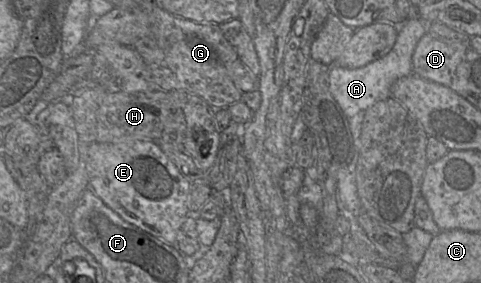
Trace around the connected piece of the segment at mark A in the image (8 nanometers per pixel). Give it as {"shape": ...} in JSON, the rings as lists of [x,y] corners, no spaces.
{"shape":[[[413,16],[413,17],[410,17],[408,18],[406,21],[403,22],[402,25],[399,26],[399,32],[398,32],[398,36],[397,36],[397,39],[396,39],[396,42],[394,44],[394,47],[392,48],[392,50],[387,54],[385,55],[384,57],[376,60],[376,61],[373,61],[363,67],[360,67],[360,68],[354,68],[354,69],[350,69],[350,68],[344,68],[344,67],[341,67],[337,64],[332,64],[330,66],[330,69],[329,69],[329,76],[328,76],[328,85],[329,85],[329,90],[332,94],[332,96],[335,98],[335,100],[338,102],[338,104],[340,105],[341,109],[343,110],[347,120],[348,120],[348,123],[350,125],[350,129],[351,129],[351,133],[352,133],[352,136],[353,136],[353,141],[354,141],[354,155],[353,155],[353,159],[355,157],[355,152],[357,153],[360,153],[361,151],[361,129],[362,129],[362,123],[363,123],[363,119],[364,119],[364,116],[365,116],[365,113],[366,111],[368,110],[368,108],[370,108],[372,105],[374,105],[375,103],[377,103],[378,101],[380,100],[384,100],[386,98],[388,98],[390,95],[391,95],[391,87],[392,85],[400,78],[403,78],[403,77],[406,77],[406,76],[409,76],[412,74],[413,72],[413,64],[412,64],[412,57],[413,57],[413,53],[415,51],[415,48],[419,42],[419,40],[423,37],[423,35],[425,33],[428,32],[428,24],[426,22],[424,22],[421,18],[417,17],[417,16]]]}

